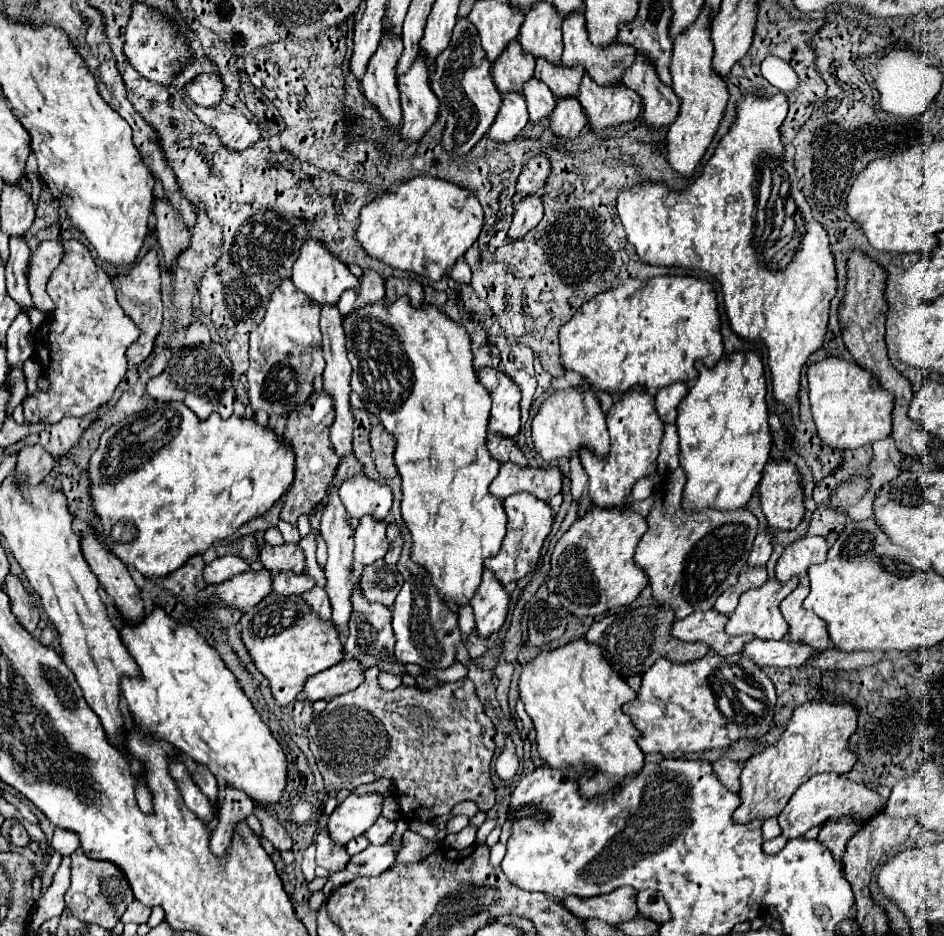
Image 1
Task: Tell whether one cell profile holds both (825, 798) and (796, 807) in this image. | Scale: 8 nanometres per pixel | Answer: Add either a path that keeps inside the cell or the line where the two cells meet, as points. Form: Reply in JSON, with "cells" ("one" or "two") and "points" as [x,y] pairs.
{"cells":"one","points":[[811,800]]}

